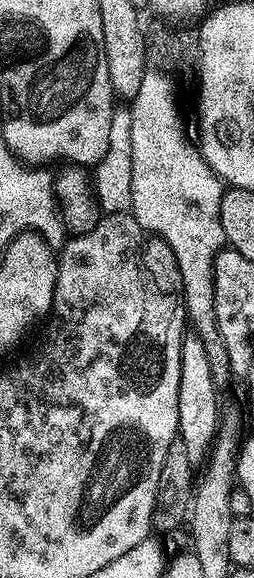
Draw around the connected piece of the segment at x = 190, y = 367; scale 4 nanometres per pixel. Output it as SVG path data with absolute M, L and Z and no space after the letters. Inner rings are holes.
M194 331L184 332L181 343L181 383L177 387L177 423L178 440L185 443L185 452L189 454L191 465L198 466L208 456L209 448L216 440L215 427L219 421L219 406L221 400L213 387L213 370L209 368L205 343Z

